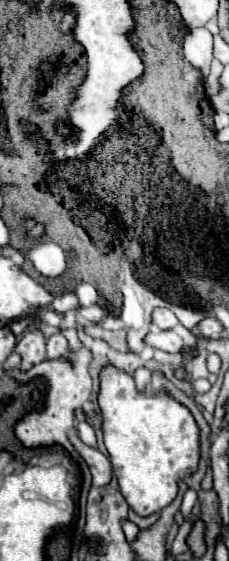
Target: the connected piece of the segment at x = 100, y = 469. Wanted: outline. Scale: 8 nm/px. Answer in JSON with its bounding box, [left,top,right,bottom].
[67,430,113,486]

